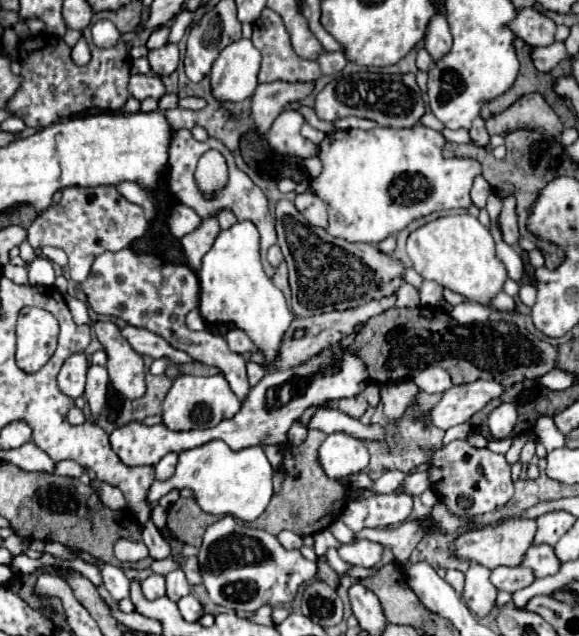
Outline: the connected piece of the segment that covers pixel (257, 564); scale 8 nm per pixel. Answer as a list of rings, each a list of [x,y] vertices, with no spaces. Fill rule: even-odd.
[[[225,516],[207,528],[197,558],[209,598],[237,614],[255,612],[265,604],[291,602],[297,588],[317,576],[317,562],[305,560],[299,550],[285,550],[273,534],[249,528],[233,516]]]

